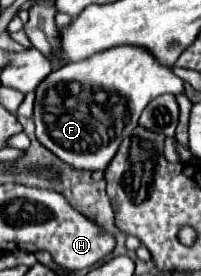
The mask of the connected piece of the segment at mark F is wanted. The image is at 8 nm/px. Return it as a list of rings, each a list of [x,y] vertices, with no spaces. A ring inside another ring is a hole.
[[[112,47],[98,55],[92,55],[76,65],[62,65],[52,71],[38,87],[36,87],[36,103],[34,103],[34,123],[38,141],[56,153],[62,161],[88,171],[104,171],[106,165],[118,151],[120,141],[132,133],[138,125],[138,117],[142,109],[164,93],[184,93],[184,81],[176,77],[168,67],[160,65],[146,49],[140,47]]]

